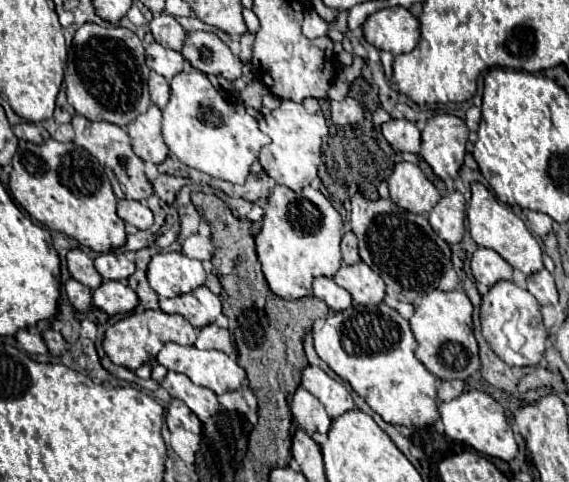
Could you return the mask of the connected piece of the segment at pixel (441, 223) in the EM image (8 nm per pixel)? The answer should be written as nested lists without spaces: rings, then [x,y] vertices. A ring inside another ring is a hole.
[[[452,191],[448,195],[444,195],[438,205],[432,209],[432,215],[428,215],[428,219],[432,217],[432,229],[446,241],[446,243],[460,243],[464,237],[464,223],[466,223],[466,199],[460,191]]]

